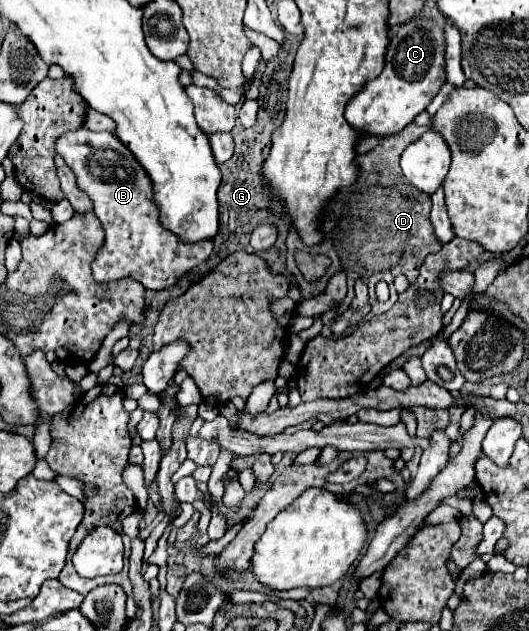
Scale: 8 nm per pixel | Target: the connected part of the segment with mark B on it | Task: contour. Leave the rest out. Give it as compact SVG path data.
M79 127L65 133L57 141L57 153L73 169L77 187L91 197L93 213L105 231L103 249L97 251L91 265L95 281L117 281L123 277L133 277L145 289L161 291L175 285L187 271L209 259L213 241L205 239L201 243L185 245L179 243L171 231L159 225L159 211L151 201L151 181L133 153L113 133L95 133Z

